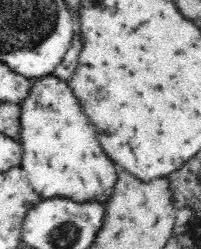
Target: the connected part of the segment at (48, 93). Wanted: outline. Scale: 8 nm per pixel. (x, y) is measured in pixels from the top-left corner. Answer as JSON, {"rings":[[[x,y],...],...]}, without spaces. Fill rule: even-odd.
{"rings":[[[53,73],[30,78],[28,96],[18,105],[21,128],[18,141],[22,145],[21,165],[26,180],[30,182],[34,191],[43,198],[69,197],[74,201],[109,200],[119,168],[110,160],[110,157],[107,157],[91,121],[83,114],[82,107],[67,84],[67,80],[58,78]]]}

